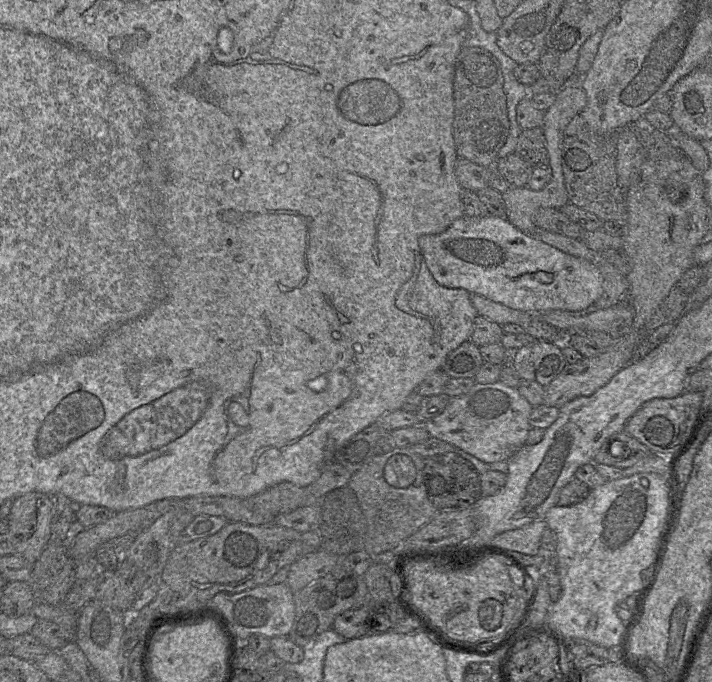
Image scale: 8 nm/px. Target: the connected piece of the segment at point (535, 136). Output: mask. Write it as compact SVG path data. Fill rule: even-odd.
M542 127L522 130L514 153L533 168L548 166L549 153Z

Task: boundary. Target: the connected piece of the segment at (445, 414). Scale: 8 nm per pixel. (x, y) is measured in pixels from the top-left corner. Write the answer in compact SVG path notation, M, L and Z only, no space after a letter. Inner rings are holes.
M501 381L489 384L476 382L466 394L450 397L440 415L421 425L431 437L447 442L484 463L494 463L507 461L526 444L532 408L517 388Z

